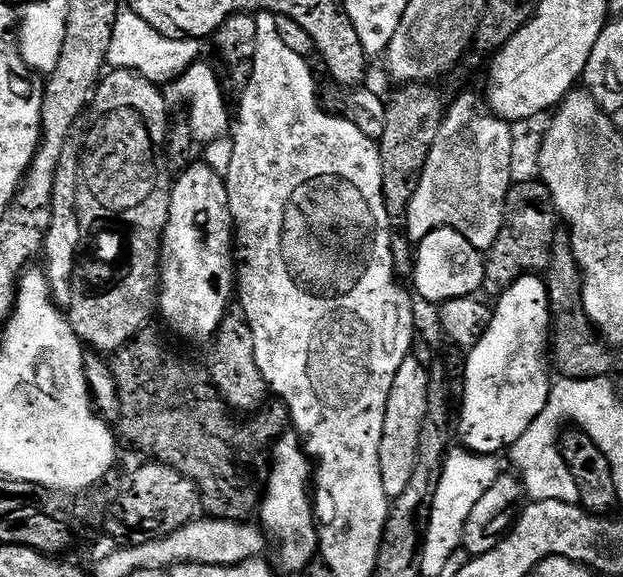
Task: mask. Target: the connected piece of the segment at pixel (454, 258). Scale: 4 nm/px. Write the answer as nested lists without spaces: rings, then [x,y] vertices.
[[[437,229],[429,233],[424,240],[417,242],[413,265],[413,292],[418,292],[426,301],[441,303],[475,296],[482,289],[486,262],[480,250],[472,247],[472,243],[464,239],[464,235],[460,235],[455,229]]]

